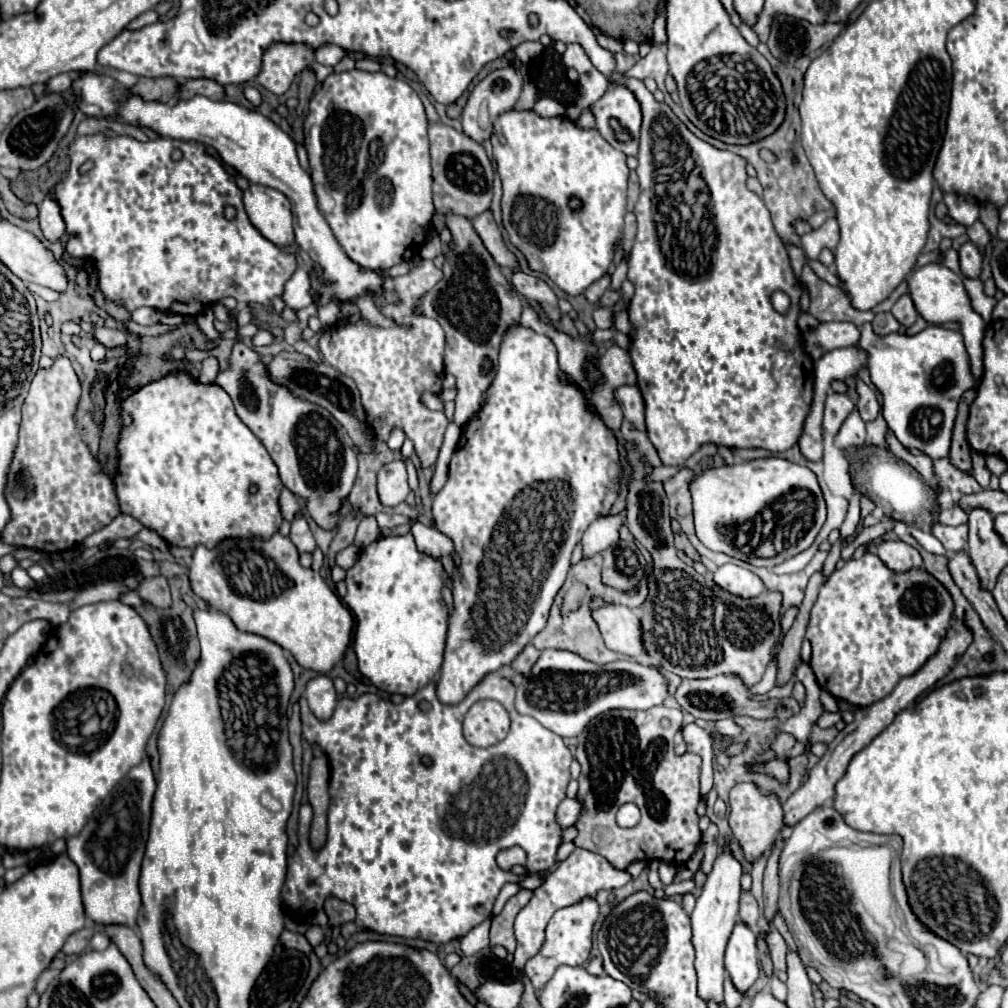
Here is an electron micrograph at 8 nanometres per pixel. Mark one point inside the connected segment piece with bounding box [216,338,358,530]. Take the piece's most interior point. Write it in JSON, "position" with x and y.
{"position":[306,443]}

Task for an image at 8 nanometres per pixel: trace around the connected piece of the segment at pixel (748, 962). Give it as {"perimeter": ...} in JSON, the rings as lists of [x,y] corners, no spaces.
{"perimeter":[[[742,920],[736,922],[728,946],[726,946],[726,970],[734,980],[734,986],[744,992],[748,990],[754,980],[758,978],[758,948],[756,948],[756,932],[744,924]]]}

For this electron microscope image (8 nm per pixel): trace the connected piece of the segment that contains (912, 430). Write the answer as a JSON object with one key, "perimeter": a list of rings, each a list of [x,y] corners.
{"perimeter":[[[864,324],[860,332],[858,344],[866,352],[870,380],[882,394],[882,416],[890,432],[906,448],[916,448],[932,460],[946,458],[958,400],[964,390],[976,386],[960,332],[928,326],[914,336],[898,332],[878,336],[872,324]]]}

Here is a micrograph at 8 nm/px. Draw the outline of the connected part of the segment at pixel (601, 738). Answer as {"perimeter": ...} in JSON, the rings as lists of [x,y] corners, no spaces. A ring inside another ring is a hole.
{"perimeter":[[[656,706],[646,712],[622,708],[608,710],[588,722],[588,726],[578,736],[578,750],[576,750],[576,760],[582,766],[582,774],[578,778],[580,784],[578,800],[582,802],[582,816],[580,822],[576,822],[578,828],[578,836],[574,840],[576,846],[588,848],[590,852],[604,856],[608,862],[612,862],[616,868],[622,870],[628,868],[628,864],[634,860],[654,860],[654,858],[678,866],[694,854],[702,838],[696,816],[696,808],[700,804],[702,758],[692,752],[686,752],[682,756],[674,752],[674,732],[678,730],[680,724],[682,712],[666,706]],[[662,718],[666,718],[670,726],[662,726]],[[626,802],[638,804],[642,812],[642,820],[634,828],[620,828],[614,818],[616,810]]]}

